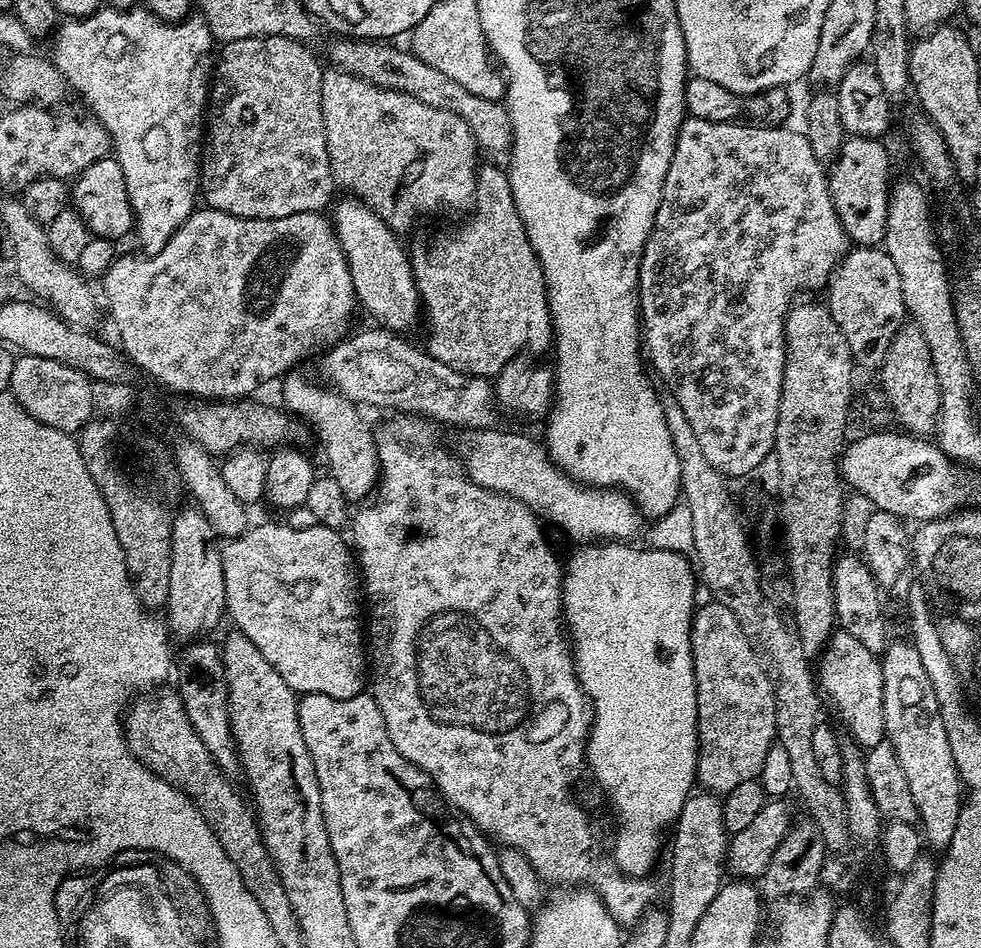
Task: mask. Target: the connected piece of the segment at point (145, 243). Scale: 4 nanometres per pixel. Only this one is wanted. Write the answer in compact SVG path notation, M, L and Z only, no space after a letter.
M101 6L97 12L89 16L79 18L68 18L56 28L52 44L50 58L54 66L67 78L69 85L73 89L80 91L80 96L89 104L91 115L102 122L102 126L107 130L112 138L112 152L114 159L122 166L122 178L126 178L126 194L130 198L132 207L132 219L134 221L134 237L141 244L145 253L151 254L162 250L166 242L186 222L186 218L197 207L198 193L200 192L200 161L202 159L202 137L206 132L206 109L210 99L210 73L214 68L214 37L208 29L208 23L199 14L189 14L185 20L179 22L169 22L159 20L155 14L148 11L143 6L130 9L110 8Z

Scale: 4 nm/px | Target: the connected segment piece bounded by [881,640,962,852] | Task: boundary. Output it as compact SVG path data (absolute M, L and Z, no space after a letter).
M891 641L885 648L883 666L883 713L885 737L902 766L910 794L914 797L921 835L938 852L947 848L957 829L962 807L960 780L954 762L951 736L942 723L937 695L926 675L918 650L909 641Z

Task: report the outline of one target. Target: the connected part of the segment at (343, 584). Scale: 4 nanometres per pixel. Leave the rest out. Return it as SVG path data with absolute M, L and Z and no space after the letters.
M286 522L256 523L250 526L245 533L236 538L229 539L221 545L220 557L222 558L223 582L226 585L227 615L236 622L235 627L250 638L263 657L282 675L283 680L298 694L309 692L326 694L335 700L349 700L363 693L368 682L368 652L366 638L362 631L362 582L353 549L348 546L337 529L317 525L310 528L298 529Z

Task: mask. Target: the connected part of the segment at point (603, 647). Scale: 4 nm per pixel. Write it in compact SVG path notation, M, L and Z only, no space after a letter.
M594 542L589 546L577 547L578 550L573 554L569 560L566 560L566 567L564 568L564 622L566 625L566 635L570 641L570 651L572 653L572 665L576 667L576 677L578 682L584 688L585 697L590 701L591 720L588 730L588 742L586 745L586 768L592 776L596 779L598 787L604 791L604 796L608 799L608 804L612 807L612 812L616 815L616 841L612 844L612 860L617 864L619 871L623 875L633 878L644 878L649 875L648 871L656 864L656 859L660 856L660 847L665 847L666 836L664 840L664 831L671 829L676 823L676 819L680 816L680 811L685 802L688 801L689 796L693 795L694 785L696 784L696 753L698 751L696 746L696 679L694 678L694 666L692 665L692 651L690 650L690 632L692 628L692 617L694 615L694 605L696 600L696 584L698 588L698 576L694 571L694 564L687 555L676 552L665 552L655 550L645 550L646 552L639 552L636 548L628 548L627 543L624 542Z

